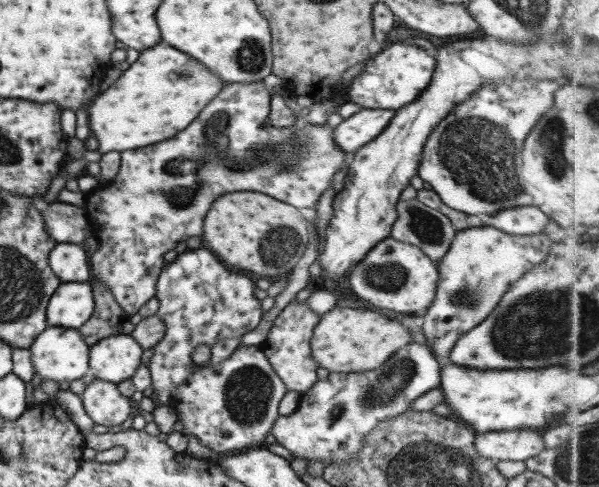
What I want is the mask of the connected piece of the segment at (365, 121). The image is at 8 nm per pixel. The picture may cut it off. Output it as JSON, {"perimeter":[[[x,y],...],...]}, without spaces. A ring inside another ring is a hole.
{"perimeter":[[[364,108],[354,112],[333,129],[335,145],[344,153],[354,153],[358,147],[362,147],[382,133],[394,112]]]}

